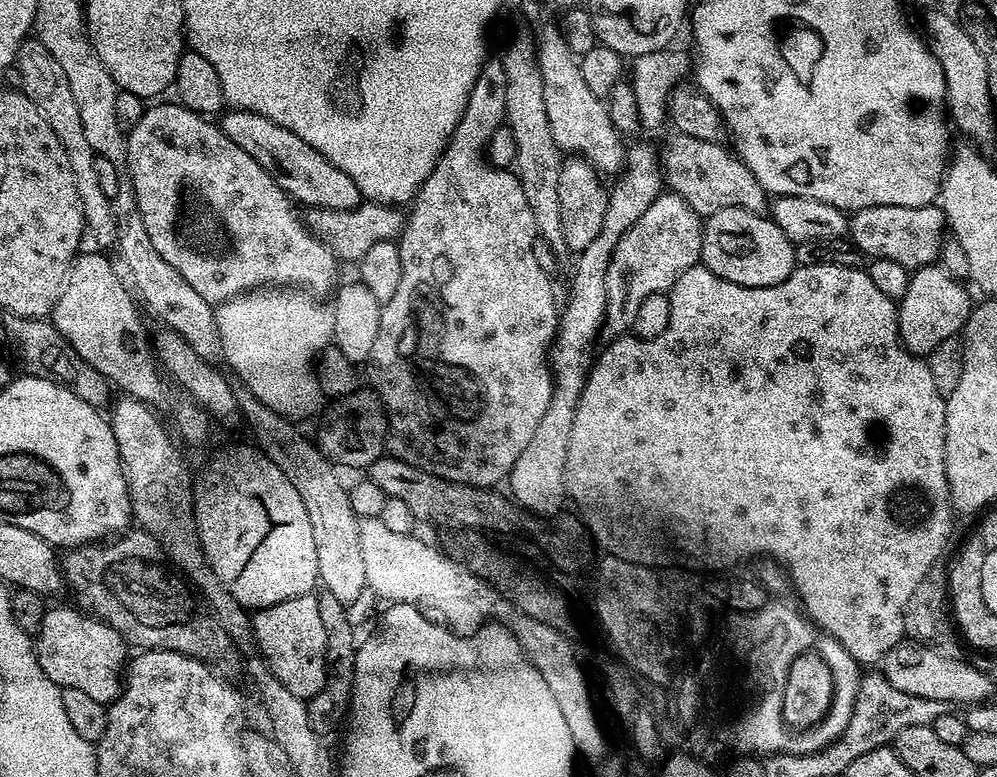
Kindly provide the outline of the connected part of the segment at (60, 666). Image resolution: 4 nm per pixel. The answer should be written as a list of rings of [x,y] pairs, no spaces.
[[[49,607],[45,611],[40,627],[34,633],[36,661],[40,663],[46,678],[61,688],[82,690],[94,698],[94,702],[107,706],[116,699],[122,687],[122,669],[126,664],[124,639],[118,630],[103,620],[72,608]]]

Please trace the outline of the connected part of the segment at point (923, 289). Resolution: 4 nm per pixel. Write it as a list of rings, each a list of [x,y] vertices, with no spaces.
[[[929,266],[915,269],[911,273],[908,281],[906,294],[898,301],[898,323],[900,326],[900,343],[904,345],[906,351],[914,356],[927,358],[946,338],[957,335],[963,329],[964,323],[968,321],[974,307],[974,300],[968,297],[965,285],[961,281],[955,280],[949,272],[944,271],[939,266]]]

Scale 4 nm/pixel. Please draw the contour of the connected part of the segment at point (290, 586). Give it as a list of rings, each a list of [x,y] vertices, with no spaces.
[[[224,448],[204,469],[200,476],[195,477],[192,489],[192,513],[196,516],[196,533],[200,539],[200,545],[204,551],[204,557],[208,559],[208,564],[214,570],[218,582],[244,609],[259,610],[269,608],[278,602],[286,602],[290,598],[309,595],[313,591],[312,587],[317,587],[320,575],[318,574],[318,554],[314,550],[314,533],[310,530],[310,518],[306,514],[306,506],[302,506],[302,497],[298,495],[298,490],[294,490],[294,485],[290,483],[290,478],[270,462],[270,458],[263,452],[252,448]]]

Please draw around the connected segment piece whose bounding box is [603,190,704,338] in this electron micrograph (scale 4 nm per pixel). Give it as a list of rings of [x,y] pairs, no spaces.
[[[671,190],[661,191],[654,202],[646,209],[646,214],[638,218],[622,234],[618,246],[614,246],[610,266],[606,270],[606,310],[604,311],[603,331],[609,332],[609,337],[619,338],[631,329],[634,322],[634,314],[638,306],[642,306],[642,301],[650,298],[650,294],[671,293],[676,279],[686,270],[693,268],[694,265],[701,263],[700,251],[702,250],[702,234],[704,226],[702,218],[690,206]]]

